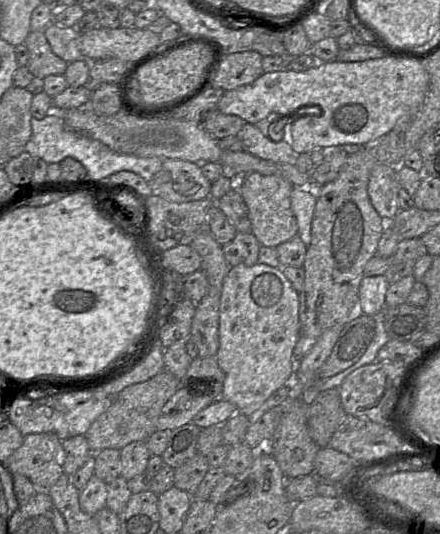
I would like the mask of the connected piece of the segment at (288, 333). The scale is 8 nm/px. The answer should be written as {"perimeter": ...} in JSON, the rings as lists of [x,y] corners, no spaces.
{"perimeter":[[[256,263],[230,268],[223,280],[219,304],[219,348],[216,359],[225,374],[222,398],[234,404],[237,412],[251,415],[276,390],[294,379],[294,347],[300,335],[299,293],[284,275],[282,267]]]}

